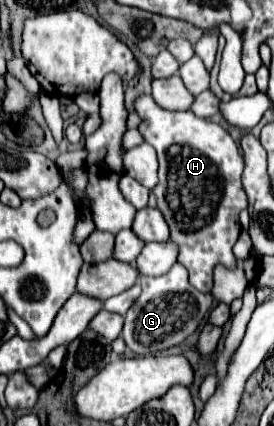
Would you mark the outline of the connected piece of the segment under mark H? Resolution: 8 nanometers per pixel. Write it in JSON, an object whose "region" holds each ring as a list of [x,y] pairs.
{"region":[[[150,95],[136,97],[134,111],[140,117],[138,131],[142,133],[144,141],[148,141],[158,153],[158,183],[150,193],[156,195],[156,207],[160,209],[170,227],[170,241],[178,247],[178,263],[188,269],[190,285],[202,293],[208,293],[212,285],[214,265],[234,265],[236,257],[232,253],[232,247],[240,235],[238,213],[248,207],[246,193],[240,181],[244,169],[240,149],[236,141],[230,137],[230,133],[218,123],[194,117],[194,113],[190,111],[166,111],[160,105],[156,105],[156,101]]]}

